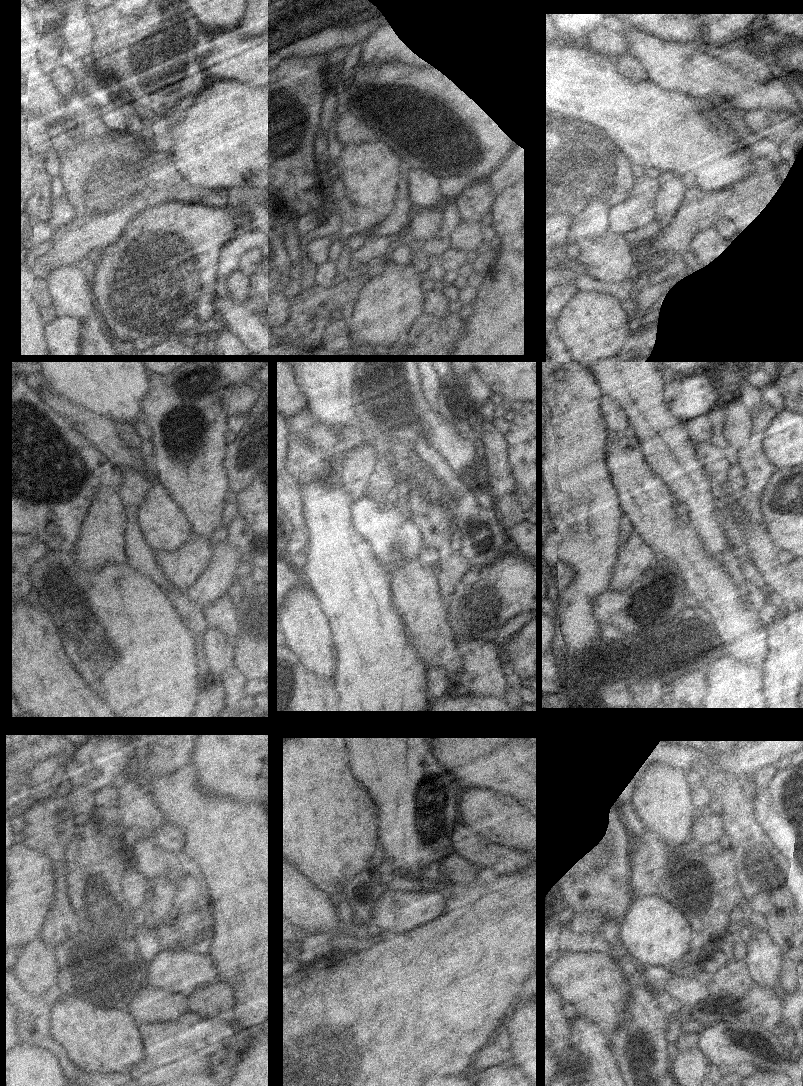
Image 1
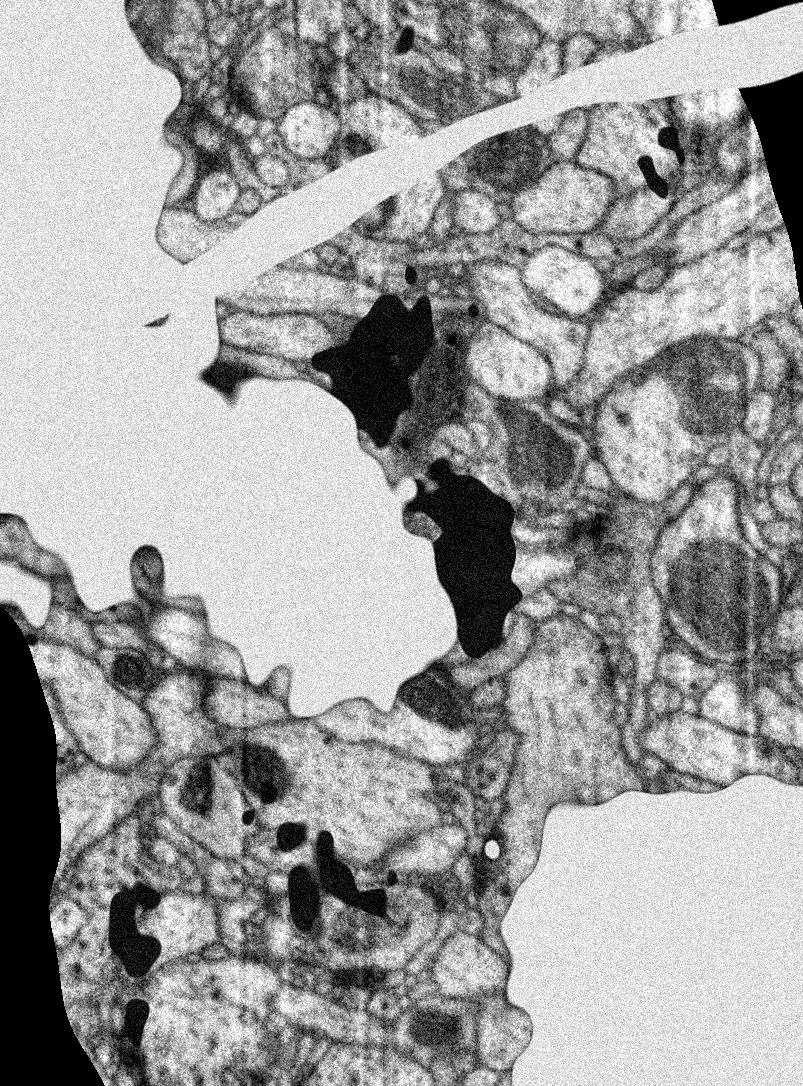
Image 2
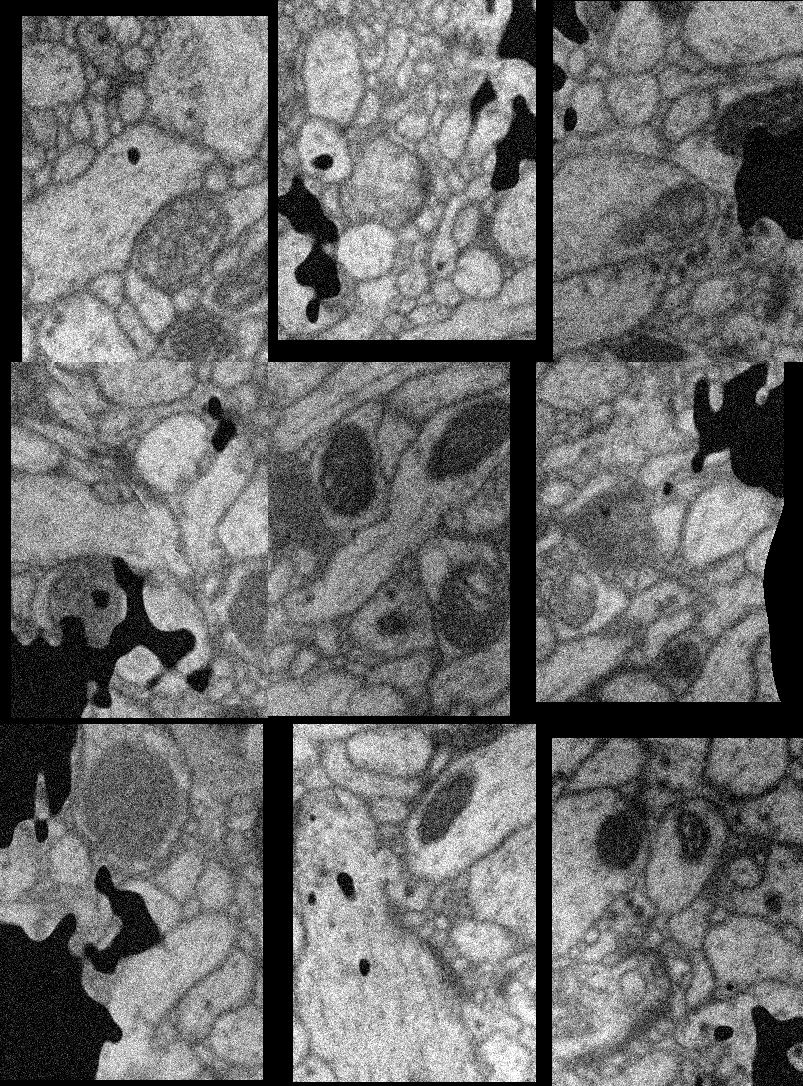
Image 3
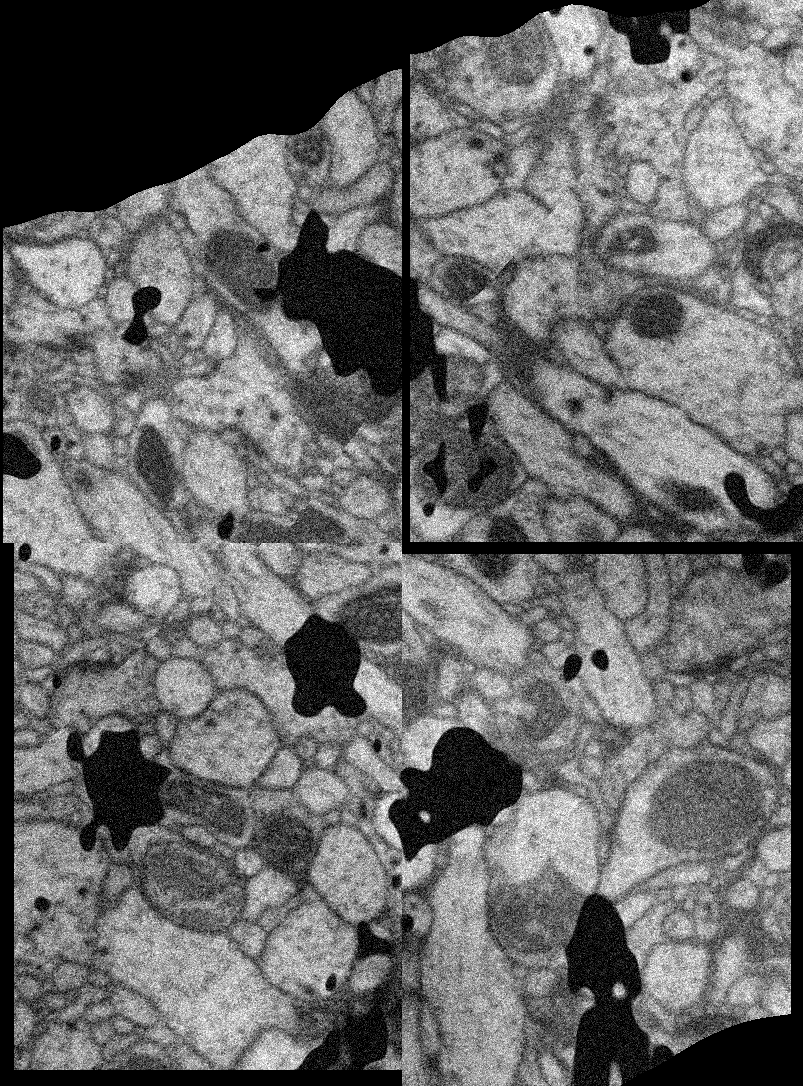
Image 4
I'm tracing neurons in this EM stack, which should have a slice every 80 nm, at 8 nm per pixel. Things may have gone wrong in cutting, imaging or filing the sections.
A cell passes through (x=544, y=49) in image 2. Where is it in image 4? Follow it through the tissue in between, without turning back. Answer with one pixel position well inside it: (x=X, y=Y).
(x=267, y=886)

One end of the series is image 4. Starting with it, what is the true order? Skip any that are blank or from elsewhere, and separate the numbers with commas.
4, 3, 2, 1

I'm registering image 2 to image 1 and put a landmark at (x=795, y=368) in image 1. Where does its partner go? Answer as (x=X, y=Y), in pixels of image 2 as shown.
(x=254, y=92)

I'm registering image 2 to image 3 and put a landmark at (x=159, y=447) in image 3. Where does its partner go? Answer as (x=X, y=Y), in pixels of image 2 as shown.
(x=580, y=272)

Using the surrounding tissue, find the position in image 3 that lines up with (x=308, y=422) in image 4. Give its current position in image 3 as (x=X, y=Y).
(x=597, y=485)

